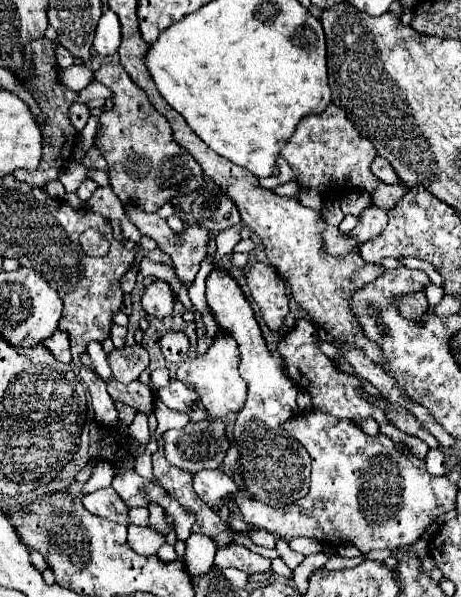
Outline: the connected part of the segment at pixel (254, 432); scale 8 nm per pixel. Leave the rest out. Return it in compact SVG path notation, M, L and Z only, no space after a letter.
M213 265L211 273L207 275L207 303L211 311L215 313L217 323L227 329L239 343L241 351L241 377L249 385L249 395L245 401L245 407L239 411L233 439L239 443L239 463L243 469L243 479L247 485L247 491L275 507L285 507L289 503L295 503L297 499L305 497L309 491L309 473L311 473L311 457L299 445L293 441L283 429L281 423L293 417L297 411L297 385L289 381L289 375L285 373L283 361L273 357L267 349L267 343L261 335L261 327L255 319L253 307L245 299L239 283L221 267Z

